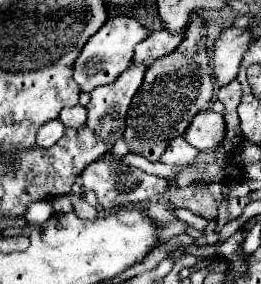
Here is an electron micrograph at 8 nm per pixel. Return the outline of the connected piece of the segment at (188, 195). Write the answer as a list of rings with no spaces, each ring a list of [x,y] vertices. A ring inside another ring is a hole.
[[[191,182],[187,188],[173,188],[171,190],[171,204],[173,208],[189,208],[191,212],[211,220],[217,216],[217,202],[209,196],[209,192],[199,186],[199,182]]]

